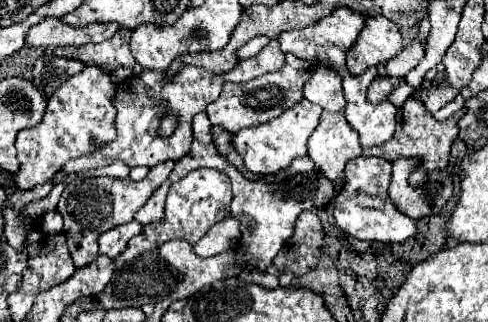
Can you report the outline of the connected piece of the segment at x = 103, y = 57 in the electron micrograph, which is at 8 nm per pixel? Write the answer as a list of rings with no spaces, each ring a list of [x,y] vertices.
[[[120,27],[116,35],[100,45],[84,45],[84,47],[58,47],[54,55],[66,59],[80,59],[84,65],[98,65],[102,71],[114,71],[118,65],[134,67],[136,59],[130,53],[130,29]]]

